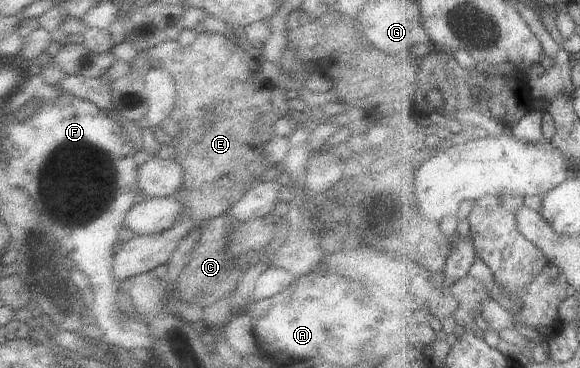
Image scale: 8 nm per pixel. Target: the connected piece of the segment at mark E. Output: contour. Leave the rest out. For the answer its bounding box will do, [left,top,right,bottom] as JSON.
[111,30,280,284]

